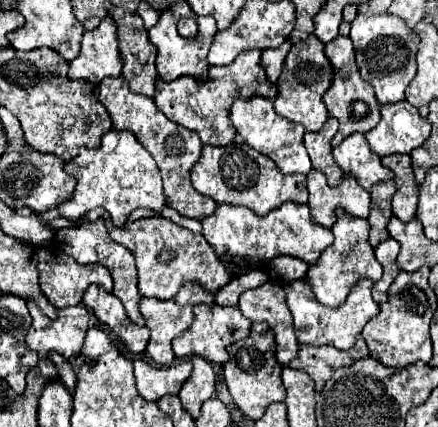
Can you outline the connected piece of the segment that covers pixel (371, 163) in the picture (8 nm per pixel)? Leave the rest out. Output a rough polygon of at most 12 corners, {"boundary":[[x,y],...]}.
{"boundary":[[350,134],[332,154],[364,190],[394,178],[364,134]]}

